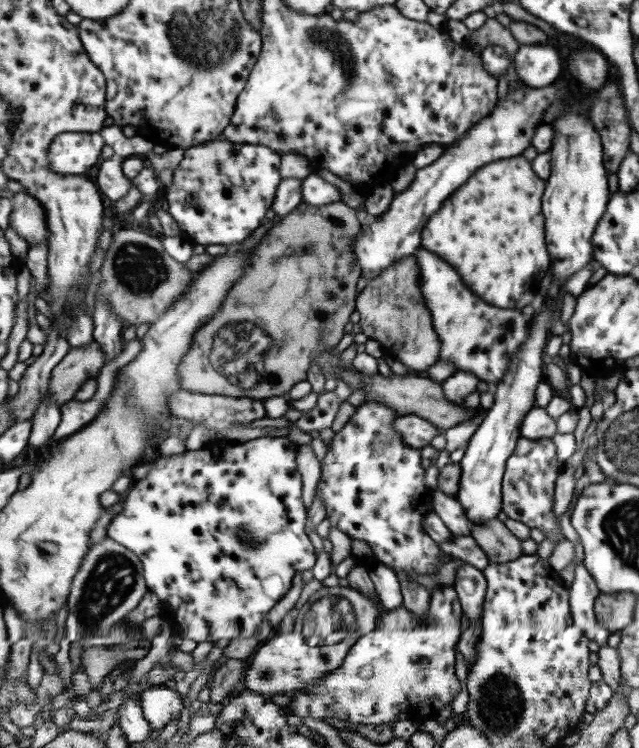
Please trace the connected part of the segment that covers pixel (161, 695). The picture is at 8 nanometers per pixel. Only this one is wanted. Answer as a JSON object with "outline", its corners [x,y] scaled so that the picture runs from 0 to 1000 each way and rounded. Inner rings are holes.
{"outline":[[[257,914],[243,916],[221,926],[219,937],[227,960],[239,977],[250,979],[271,963],[283,960],[283,952],[290,949],[286,934],[280,925],[268,922]]]}

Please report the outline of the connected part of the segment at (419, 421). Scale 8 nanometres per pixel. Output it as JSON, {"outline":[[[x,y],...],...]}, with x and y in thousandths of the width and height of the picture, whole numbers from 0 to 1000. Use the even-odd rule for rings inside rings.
{"outline":[[[649,555],[624,557],[615,567],[615,572],[629,580],[634,591],[656,600],[673,595],[674,588],[687,580],[684,570],[676,564]]]}

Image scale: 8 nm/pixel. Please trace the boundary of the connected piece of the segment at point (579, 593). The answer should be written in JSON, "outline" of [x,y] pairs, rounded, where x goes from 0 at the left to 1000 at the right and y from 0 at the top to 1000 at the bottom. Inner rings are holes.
{"outline":[[[914,749],[909,750],[900,758],[898,777],[890,789],[897,826],[915,841],[915,848],[922,849],[923,856],[937,864],[947,864],[959,845],[939,834],[931,820],[931,807],[941,794],[939,790]]]}

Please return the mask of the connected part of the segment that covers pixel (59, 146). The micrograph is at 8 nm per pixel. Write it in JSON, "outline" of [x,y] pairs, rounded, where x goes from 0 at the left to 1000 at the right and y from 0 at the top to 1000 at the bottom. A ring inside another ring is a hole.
{"outline":[[[156,176],[95,179],[78,195],[78,221],[97,234],[131,234],[155,217],[164,193]]]}

